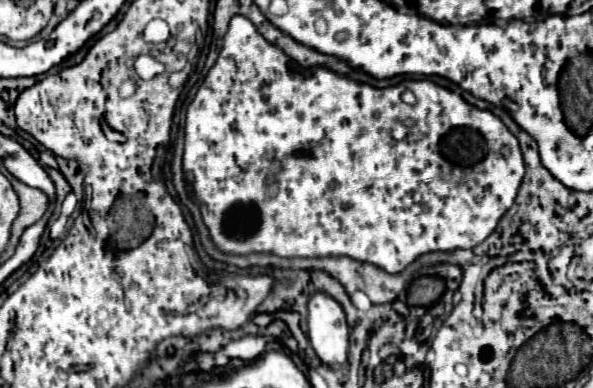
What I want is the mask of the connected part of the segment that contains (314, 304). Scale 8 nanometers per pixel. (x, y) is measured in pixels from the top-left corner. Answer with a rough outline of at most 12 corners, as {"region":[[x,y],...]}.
{"region":[[313,293],[309,341],[331,367],[347,361],[349,325],[343,307]]}

